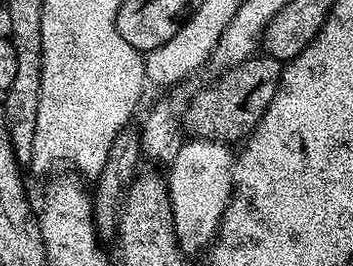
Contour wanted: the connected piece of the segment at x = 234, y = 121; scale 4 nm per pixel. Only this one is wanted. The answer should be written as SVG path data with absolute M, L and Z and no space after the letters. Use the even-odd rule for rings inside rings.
M254 56L237 66L228 67L222 78L205 86L193 99L188 99L183 110L183 126L194 138L210 138L213 142L240 143L253 133L263 120L271 100L281 83L283 63L277 58Z

